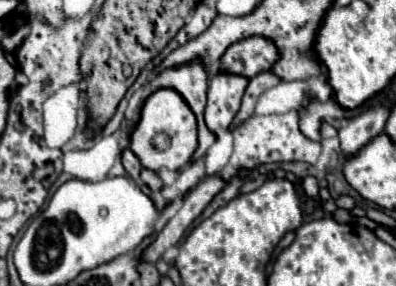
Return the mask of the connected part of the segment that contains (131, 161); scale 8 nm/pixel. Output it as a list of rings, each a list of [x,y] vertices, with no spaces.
[[[126,149],[126,151],[122,153],[122,165],[124,165],[128,177],[140,179],[140,169],[142,169],[142,165],[140,165],[140,159],[138,159],[130,149]]]

